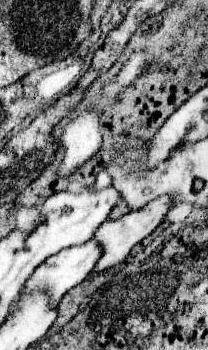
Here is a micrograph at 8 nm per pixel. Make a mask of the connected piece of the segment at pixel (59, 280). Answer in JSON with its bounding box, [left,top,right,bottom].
[22,240,102,306]

